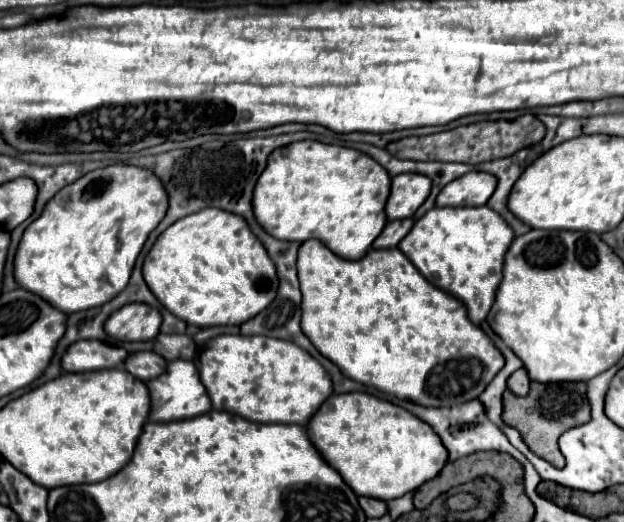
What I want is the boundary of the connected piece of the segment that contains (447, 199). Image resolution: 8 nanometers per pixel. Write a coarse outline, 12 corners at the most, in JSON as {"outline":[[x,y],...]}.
{"outline":[[468,172],[444,186],[436,206],[484,206],[496,176]]}

